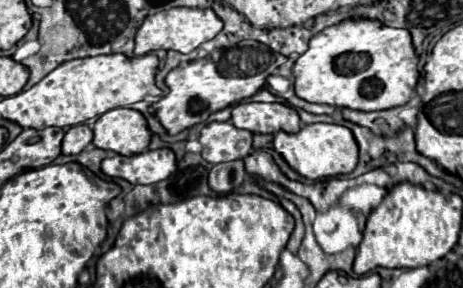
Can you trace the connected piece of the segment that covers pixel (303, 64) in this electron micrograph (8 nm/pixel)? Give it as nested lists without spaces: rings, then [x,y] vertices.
[[[348,18],[318,32],[310,40],[308,50],[294,62],[292,72],[296,78],[294,84],[296,96],[300,96],[302,100],[316,104],[330,104],[338,108],[364,110],[364,112],[404,106],[410,100],[420,78],[418,56],[412,46],[410,32],[404,28],[390,28],[378,20],[368,20],[368,18],[360,18],[360,20]]]

